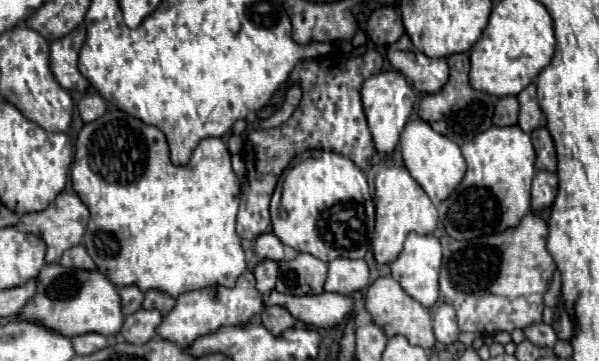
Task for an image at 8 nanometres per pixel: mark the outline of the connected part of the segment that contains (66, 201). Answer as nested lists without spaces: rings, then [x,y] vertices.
[[[61,192],[45,210],[33,212],[33,214],[23,214],[19,218],[19,222],[17,222],[17,228],[19,230],[27,230],[27,232],[37,234],[39,238],[43,238],[43,242],[47,244],[45,262],[59,262],[59,256],[63,256],[63,252],[67,248],[73,248],[73,246],[77,246],[83,240],[87,222],[89,222],[89,210],[79,200],[79,196]]]

